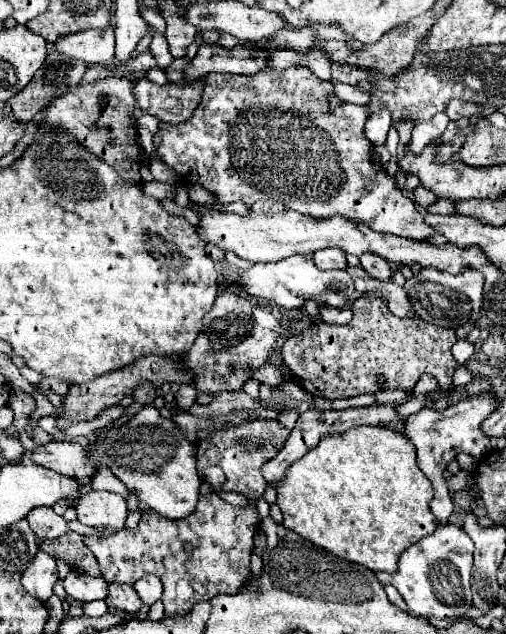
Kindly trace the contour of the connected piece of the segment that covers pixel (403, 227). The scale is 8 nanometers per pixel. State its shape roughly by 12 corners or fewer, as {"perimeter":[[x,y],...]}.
{"perimeter":[[308,66],[208,74],[156,154],[222,204],[426,240],[368,106]]}

